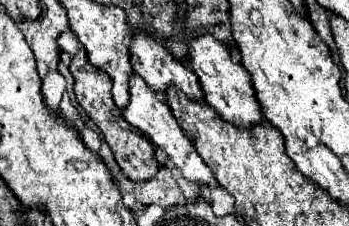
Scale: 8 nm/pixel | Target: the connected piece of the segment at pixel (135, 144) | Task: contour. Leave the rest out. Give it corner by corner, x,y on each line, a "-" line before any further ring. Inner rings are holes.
72,31
62,33
60,39
58,39
58,45
60,45
62,51
66,51
72,57
72,61
70,61
70,73
74,75
74,93
76,93
76,99
78,99
80,107
100,127
104,139
108,141
108,145
110,145
110,149
114,153
116,163
122,169
122,173
130,181
148,181
148,179
152,179
156,175
156,171
160,169
158,161
154,159
154,145
138,129
132,129
132,125
128,125
128,121
122,117
122,111
114,105
112,93
110,93
112,81
110,81
108,73
104,73
102,69
94,67
88,61
84,45
78,41
78,37

